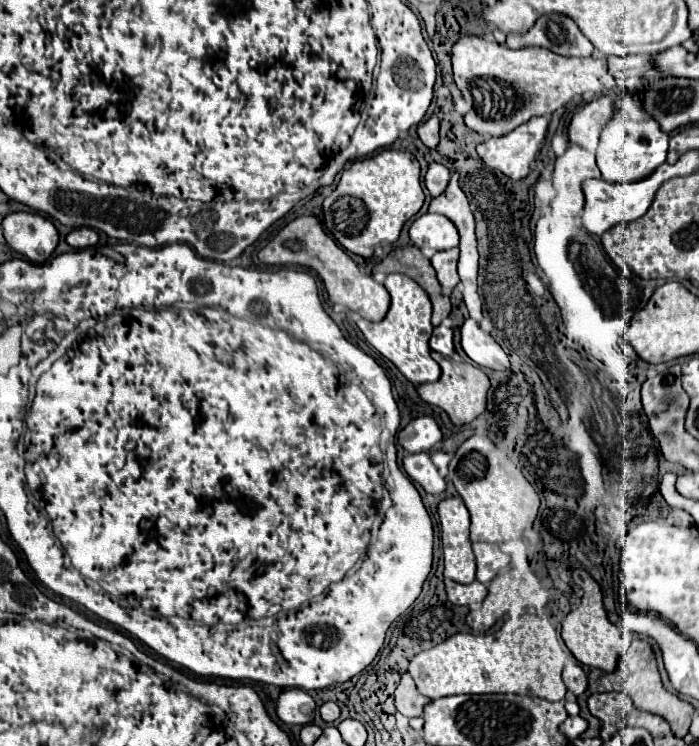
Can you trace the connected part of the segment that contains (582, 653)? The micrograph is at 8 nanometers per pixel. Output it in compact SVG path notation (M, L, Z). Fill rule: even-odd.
M584 591L582 603L566 615L562 621L562 639L572 655L586 667L598 667L602 671L614 671L618 657L622 655L622 631L618 625L610 623L606 609L600 599L600 591Z

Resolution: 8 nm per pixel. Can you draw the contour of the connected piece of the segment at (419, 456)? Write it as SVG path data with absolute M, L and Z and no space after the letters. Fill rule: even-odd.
M416 453L416 455L406 455L404 461L404 471L408 473L408 477L422 485L422 489L426 493L432 493L432 495L438 495L438 493L444 493L446 491L446 481L444 477L438 473L438 469L434 467L434 463L430 461L428 453Z

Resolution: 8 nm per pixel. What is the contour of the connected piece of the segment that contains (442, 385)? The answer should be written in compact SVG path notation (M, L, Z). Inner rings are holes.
M432 351L432 357L440 365L442 375L434 383L418 385L418 395L426 403L438 405L440 409L444 409L454 425L466 425L472 419L476 419L480 413L484 413L484 409L486 409L486 393L490 389L490 381L486 377L486 373L482 369L470 365L470 363L454 363L448 357L440 359L440 353L434 353L434 351Z

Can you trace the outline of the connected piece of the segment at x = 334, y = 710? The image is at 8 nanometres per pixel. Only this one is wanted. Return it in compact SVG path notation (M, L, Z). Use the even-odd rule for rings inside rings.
M328 701L328 703L324 703L324 705L320 707L320 717L322 717L326 723L334 723L334 721L340 717L340 707L338 707L336 703Z

